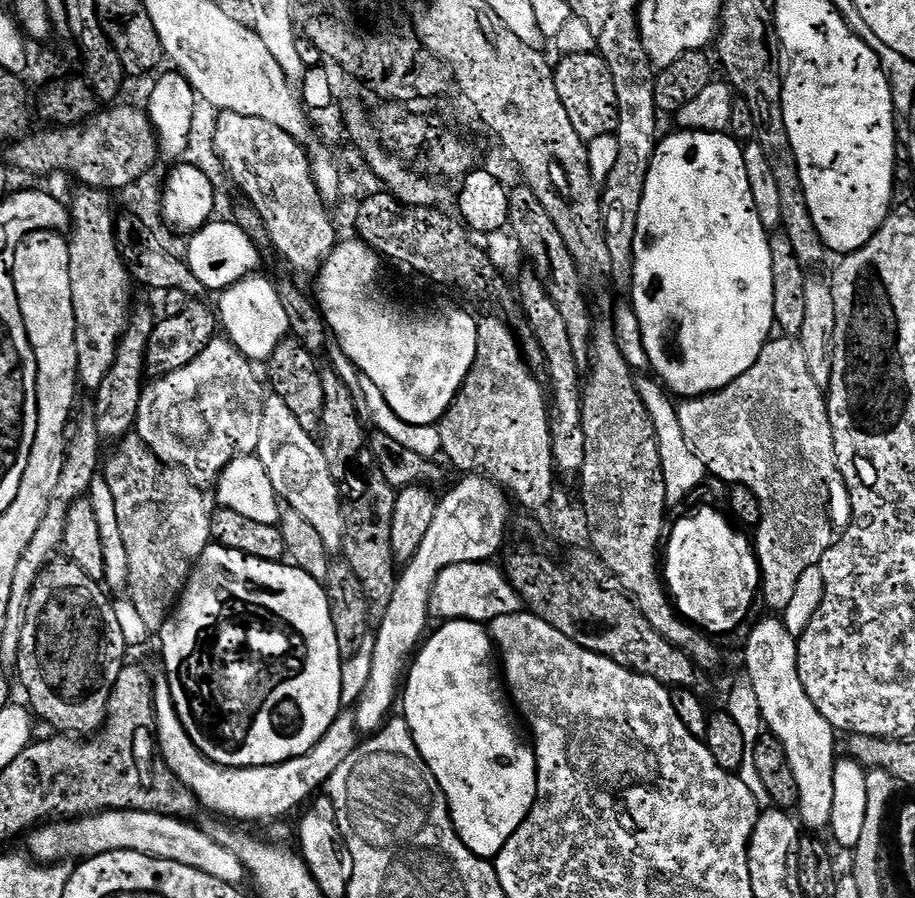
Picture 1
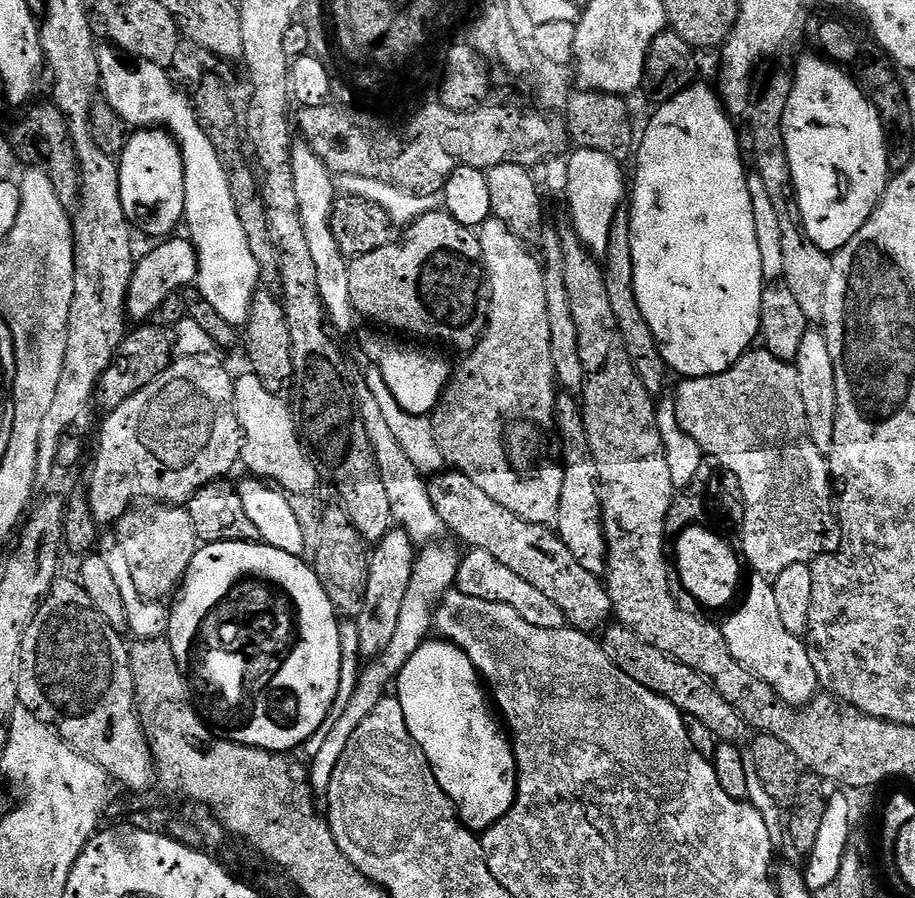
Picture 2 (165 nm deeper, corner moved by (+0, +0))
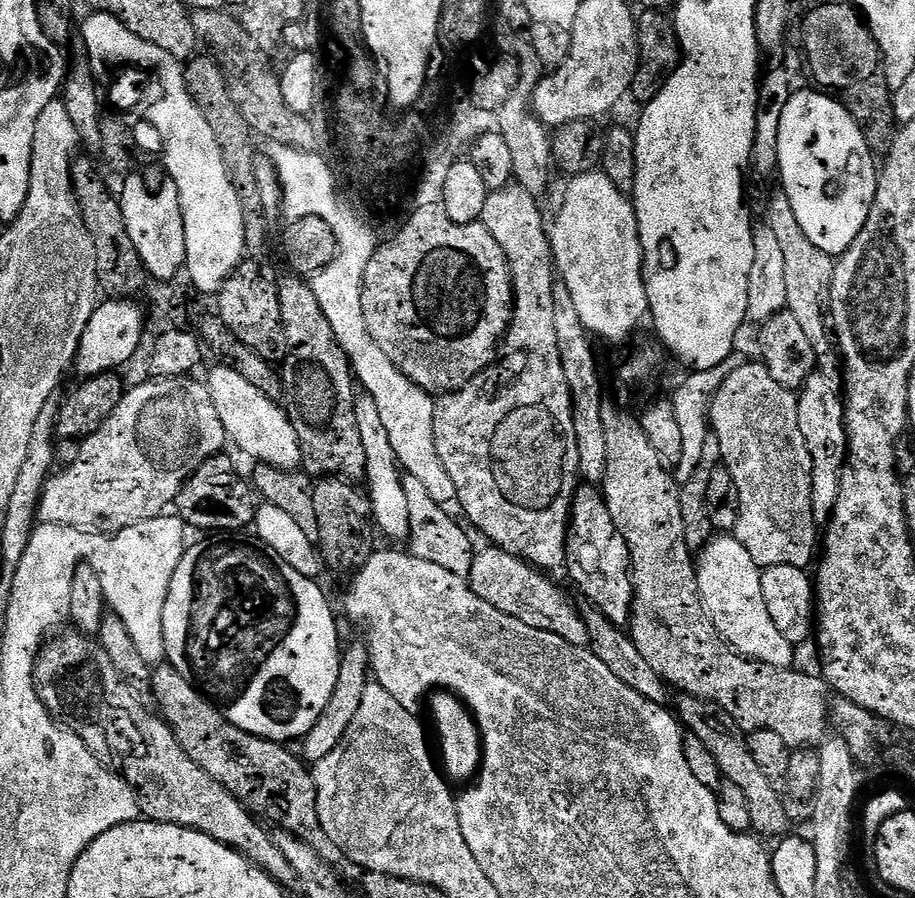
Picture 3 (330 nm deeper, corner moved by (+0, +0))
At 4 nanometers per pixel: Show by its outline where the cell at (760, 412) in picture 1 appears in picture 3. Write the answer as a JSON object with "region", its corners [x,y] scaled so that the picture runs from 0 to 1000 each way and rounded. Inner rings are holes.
{"region":[[[833,403],[801,409],[780,439],[776,455],[776,481],[787,493],[787,511],[798,523],[807,541],[809,576],[802,594],[807,604],[815,608],[820,621],[832,634],[842,630],[872,630],[882,634],[894,615],[894,580],[886,563],[886,510],[872,479],[872,441],[867,433],[842,421],[842,412]]]}

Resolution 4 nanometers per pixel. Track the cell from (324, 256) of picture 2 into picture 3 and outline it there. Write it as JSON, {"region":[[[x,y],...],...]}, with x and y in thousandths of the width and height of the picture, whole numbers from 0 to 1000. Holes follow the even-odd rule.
{"region":[[[390,440],[389,464],[391,465],[391,483],[400,501],[400,547],[407,559],[407,578],[410,587],[419,596],[421,592],[428,601],[445,602],[448,595],[448,567],[444,560],[442,530],[437,516],[433,513],[431,497],[426,497],[426,483],[422,483],[422,474],[413,461],[413,452],[409,452],[407,441]]]}

